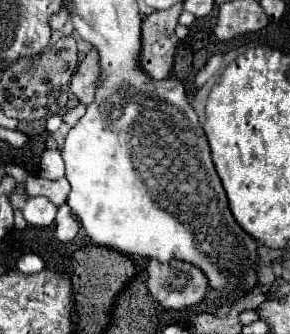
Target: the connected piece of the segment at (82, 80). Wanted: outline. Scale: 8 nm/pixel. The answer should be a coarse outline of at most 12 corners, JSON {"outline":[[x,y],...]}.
{"outline":[[86,54],[72,76],[70,90],[82,104],[94,100],[98,54]]}

